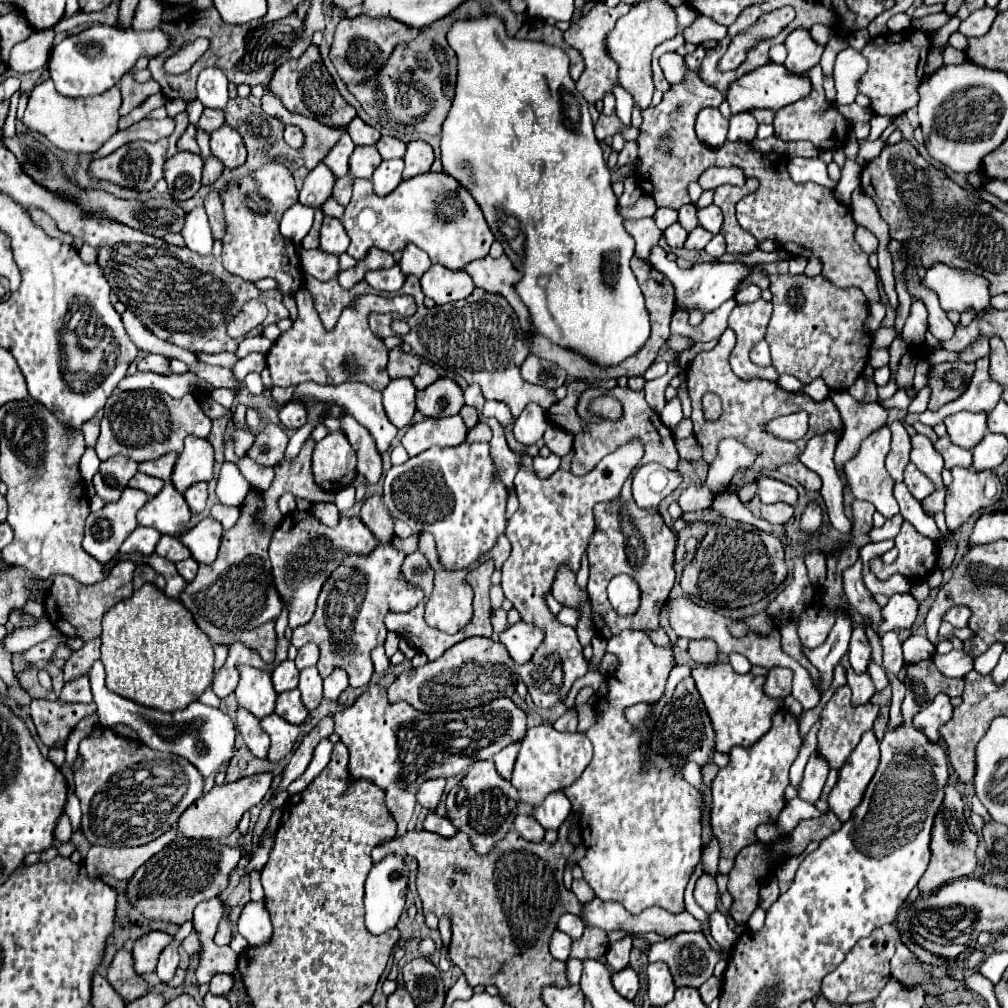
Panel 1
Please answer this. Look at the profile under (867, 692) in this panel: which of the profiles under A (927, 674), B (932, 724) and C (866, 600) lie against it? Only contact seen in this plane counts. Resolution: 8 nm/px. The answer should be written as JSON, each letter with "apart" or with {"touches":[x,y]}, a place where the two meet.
{"A":"apart","B":"apart","C":"apart"}

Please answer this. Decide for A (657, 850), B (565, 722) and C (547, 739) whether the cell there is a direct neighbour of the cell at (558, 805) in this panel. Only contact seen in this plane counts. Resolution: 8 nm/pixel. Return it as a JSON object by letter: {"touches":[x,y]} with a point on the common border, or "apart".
{"A":{"touches":[569,799]},"B":"apart","C":{"touches":[545,799]}}

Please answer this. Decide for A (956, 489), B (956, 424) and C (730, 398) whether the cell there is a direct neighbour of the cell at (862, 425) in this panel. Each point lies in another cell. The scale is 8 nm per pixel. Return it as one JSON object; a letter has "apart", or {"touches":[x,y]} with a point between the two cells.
{"A":"apart","B":"apart","C":{"touches":[839,413]}}

